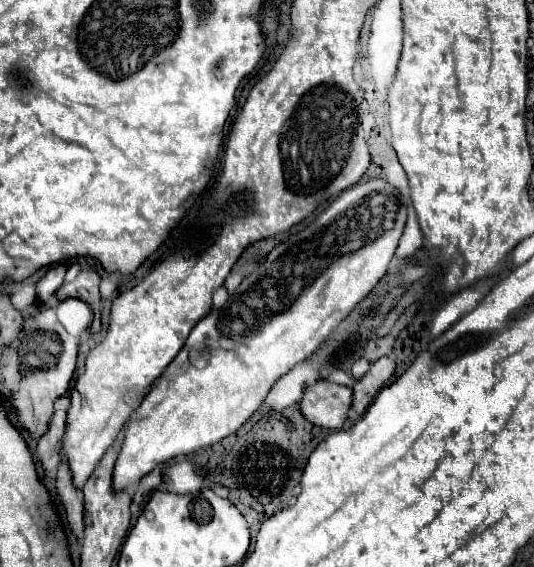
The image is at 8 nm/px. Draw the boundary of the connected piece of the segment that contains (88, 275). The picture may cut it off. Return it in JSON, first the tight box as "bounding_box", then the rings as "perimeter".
{"bounding_box":[57,268,101,332],"perimeter":[[[83,268],[79,272],[79,276],[71,282],[71,284],[63,284],[57,290],[57,298],[65,300],[65,298],[79,298],[83,302],[87,302],[95,314],[93,324],[91,324],[91,332],[99,332],[101,330],[101,294],[99,294],[99,274],[95,268]]]}

